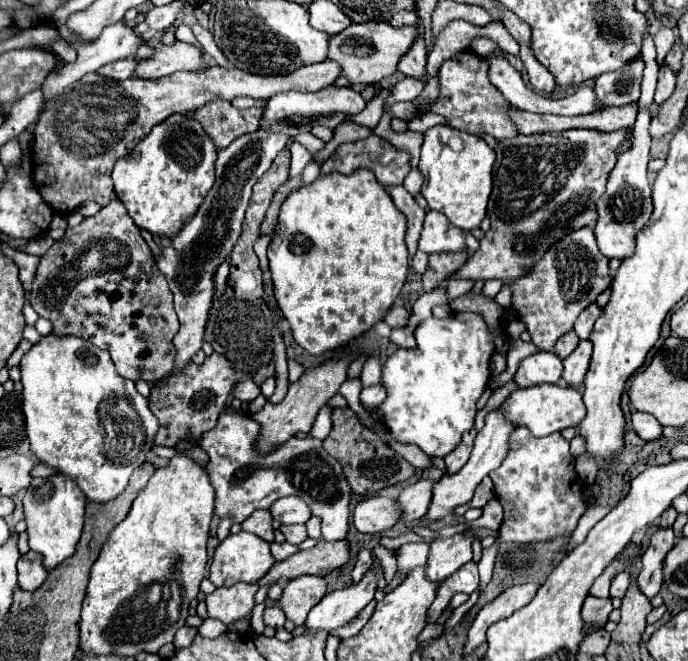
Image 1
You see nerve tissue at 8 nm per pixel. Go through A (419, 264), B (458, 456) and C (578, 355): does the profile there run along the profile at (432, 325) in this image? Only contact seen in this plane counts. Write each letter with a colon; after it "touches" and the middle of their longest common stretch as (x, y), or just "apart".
A: apart
B: touches (459, 442)
C: apart

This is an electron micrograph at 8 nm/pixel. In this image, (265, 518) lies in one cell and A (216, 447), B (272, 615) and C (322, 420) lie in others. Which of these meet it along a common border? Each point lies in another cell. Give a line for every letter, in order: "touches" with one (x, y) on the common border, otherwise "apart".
A: touches (252, 514)
B: apart
C: apart

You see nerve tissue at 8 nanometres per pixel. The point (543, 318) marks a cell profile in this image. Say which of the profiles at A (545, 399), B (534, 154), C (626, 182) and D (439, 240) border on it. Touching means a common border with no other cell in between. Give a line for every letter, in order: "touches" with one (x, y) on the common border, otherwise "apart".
A: apart
B: touches (548, 249)
C: touches (598, 245)
D: apart

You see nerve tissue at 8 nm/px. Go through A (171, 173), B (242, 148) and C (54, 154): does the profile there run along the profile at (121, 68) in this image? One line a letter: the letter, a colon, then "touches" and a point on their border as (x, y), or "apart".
A: apart
B: apart
C: touches (121, 79)

